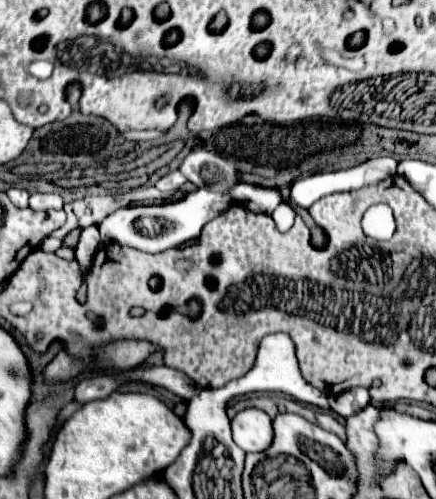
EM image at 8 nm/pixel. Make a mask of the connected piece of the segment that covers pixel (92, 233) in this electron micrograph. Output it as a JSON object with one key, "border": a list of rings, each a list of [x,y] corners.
{"border":[[[86,227],[82,233],[80,233],[80,241],[74,249],[76,253],[76,259],[80,261],[80,265],[84,269],[88,269],[92,265],[92,259],[96,255],[100,247],[100,235],[98,235],[98,227]]]}

